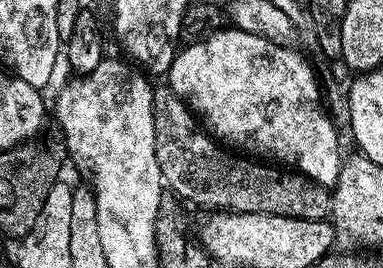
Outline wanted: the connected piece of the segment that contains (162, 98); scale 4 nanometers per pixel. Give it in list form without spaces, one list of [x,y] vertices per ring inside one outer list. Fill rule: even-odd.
[[[167,86],[153,89],[152,105],[161,181],[181,201],[215,211],[284,215],[314,221],[329,217],[331,193],[327,187],[299,172],[256,164],[257,161],[228,151],[204,130],[195,114]]]

